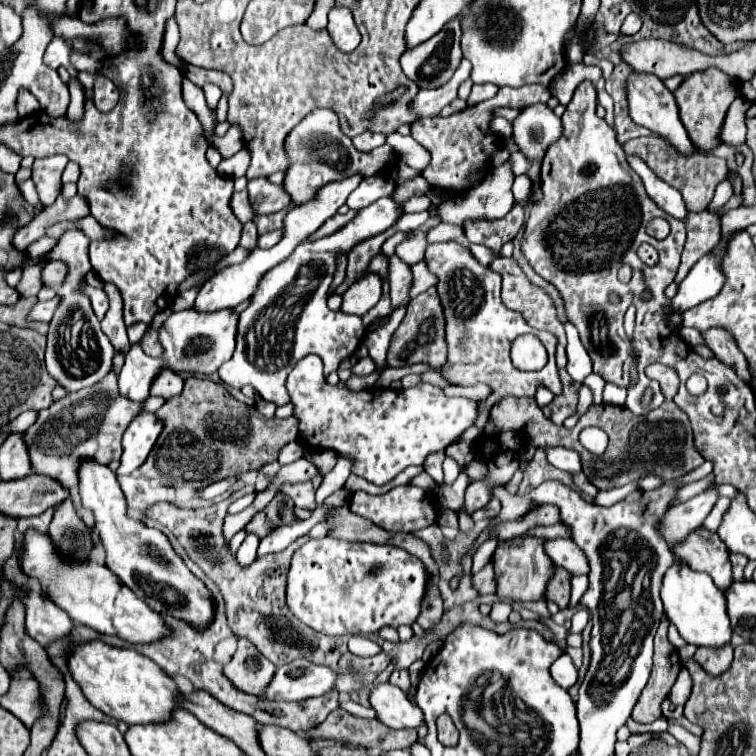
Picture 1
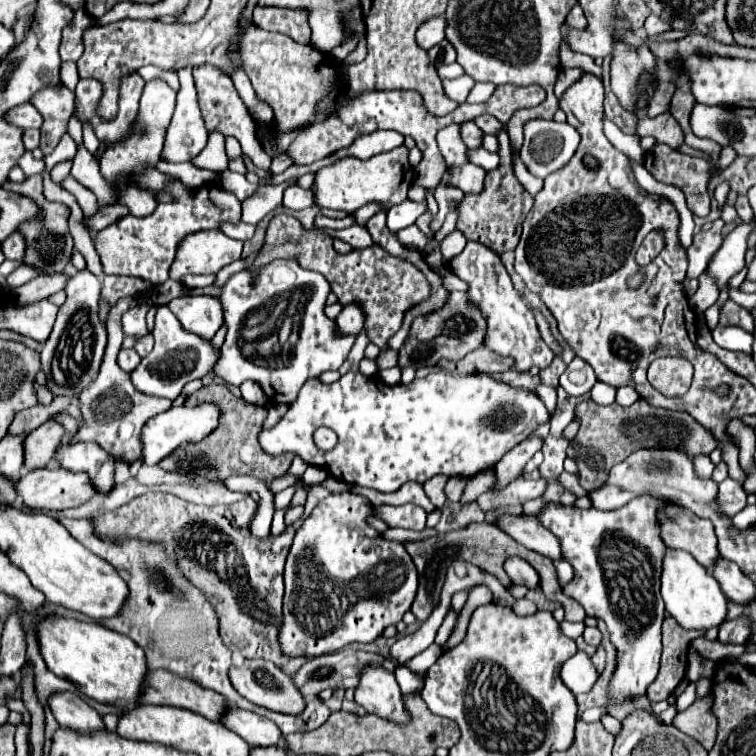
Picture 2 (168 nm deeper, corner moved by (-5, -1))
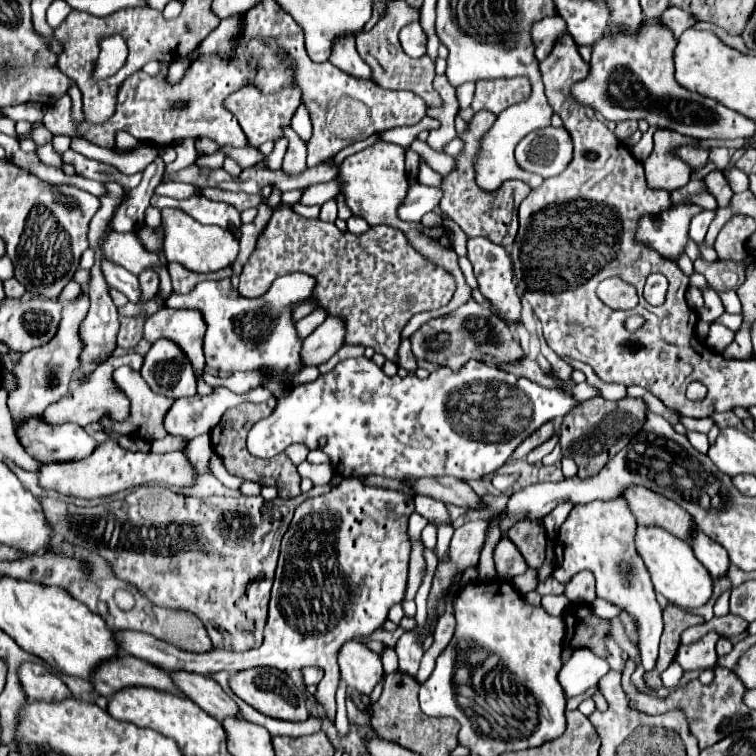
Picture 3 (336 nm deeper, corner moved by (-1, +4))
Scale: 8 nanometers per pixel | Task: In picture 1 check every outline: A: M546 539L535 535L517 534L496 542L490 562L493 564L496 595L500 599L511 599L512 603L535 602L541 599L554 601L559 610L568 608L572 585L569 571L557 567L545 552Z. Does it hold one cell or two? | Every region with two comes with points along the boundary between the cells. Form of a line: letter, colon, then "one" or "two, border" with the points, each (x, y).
A: two, border (557, 567), (547, 583), (544, 598)

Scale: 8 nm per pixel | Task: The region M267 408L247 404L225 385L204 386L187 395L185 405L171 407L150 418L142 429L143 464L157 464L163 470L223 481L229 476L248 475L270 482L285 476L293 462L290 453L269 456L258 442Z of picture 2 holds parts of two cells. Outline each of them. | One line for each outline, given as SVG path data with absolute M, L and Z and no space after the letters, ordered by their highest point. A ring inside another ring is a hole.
M211 384L204 386L192 395L187 395L185 405L194 406L206 402L214 402L221 409L219 423L200 442L182 446L170 456L159 462L163 470L200 476L210 481L223 481L229 476L248 475L270 482L280 476L285 476L293 462L294 455L290 453L281 456L269 456L263 452L258 442L258 434L263 430L267 408L247 404L242 397L237 397L225 385Z
M214 402L195 404L194 406L180 405L171 407L166 412L150 418L142 429L142 461L143 464L157 464L182 446L204 440L214 431L219 423L221 409Z

